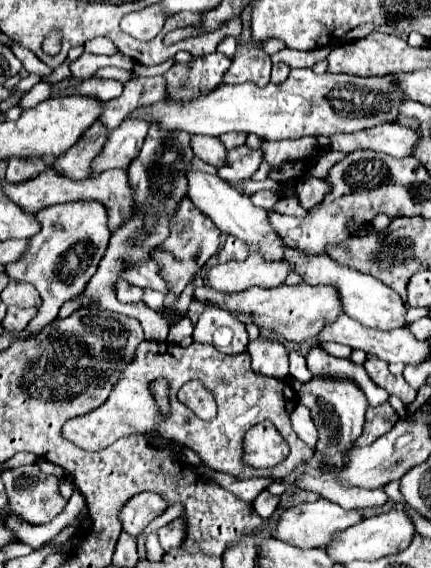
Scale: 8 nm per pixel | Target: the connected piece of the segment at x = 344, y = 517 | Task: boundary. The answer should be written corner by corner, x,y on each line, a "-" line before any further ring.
320,498
318,502
312,502
312,504
284,508
284,512
278,518
278,524
272,530
272,536
290,544
290,546
296,546
296,548
320,548
322,544
326,544
326,540
330,540
330,536
334,532
346,530
348,526
356,524
358,520
362,520
362,512
344,510
338,504
334,504
326,498

